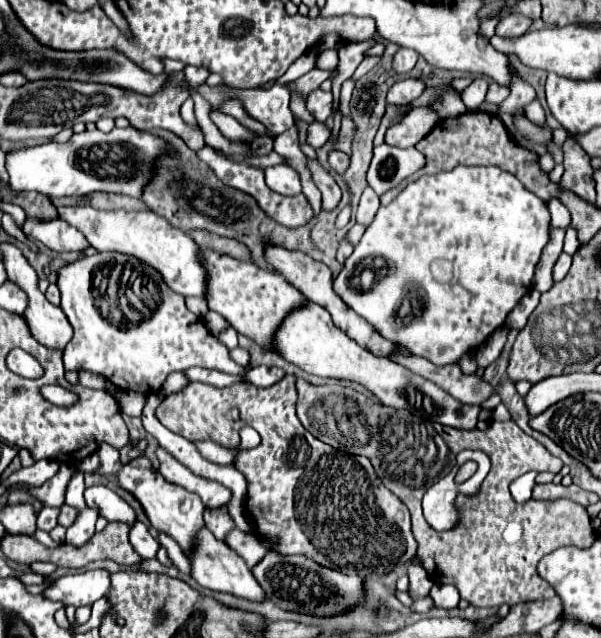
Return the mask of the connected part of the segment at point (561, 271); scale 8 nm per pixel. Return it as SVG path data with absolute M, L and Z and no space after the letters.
M562 252L562 254L558 256L558 260L556 260L556 264L554 264L554 272L552 272L554 282L560 282L560 280L564 278L564 274L568 274L570 264L572 264L572 256L566 254L566 252Z

